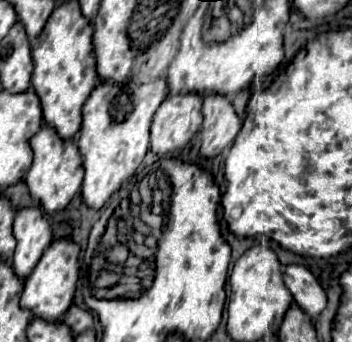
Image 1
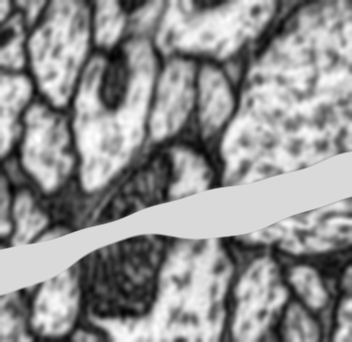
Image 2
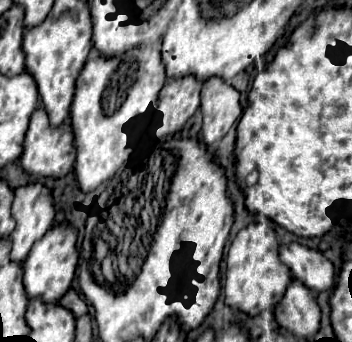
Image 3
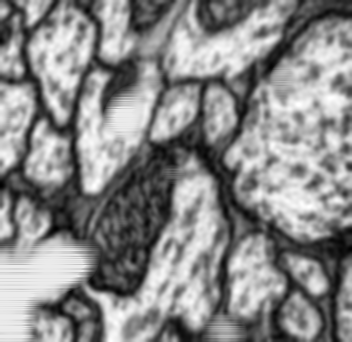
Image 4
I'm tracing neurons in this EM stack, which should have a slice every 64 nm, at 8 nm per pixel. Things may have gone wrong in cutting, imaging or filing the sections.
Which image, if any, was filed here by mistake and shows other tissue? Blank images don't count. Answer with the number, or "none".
none

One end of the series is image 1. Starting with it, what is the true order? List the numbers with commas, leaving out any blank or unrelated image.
1, 2, 4, 3

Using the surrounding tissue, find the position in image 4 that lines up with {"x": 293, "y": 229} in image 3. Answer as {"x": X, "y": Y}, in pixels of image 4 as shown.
{"x": 293, "y": 229}

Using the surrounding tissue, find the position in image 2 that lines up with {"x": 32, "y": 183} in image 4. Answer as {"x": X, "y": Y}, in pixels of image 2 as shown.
{"x": 27, "y": 164}

